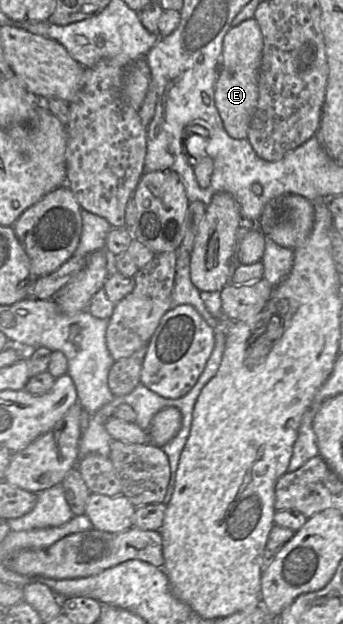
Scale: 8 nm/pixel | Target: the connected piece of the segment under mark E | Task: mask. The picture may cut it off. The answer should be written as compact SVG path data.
M252 18L231 27L223 40L221 67L215 87L215 105L224 129L234 139L246 139L259 97L259 71L263 37L257 21Z

